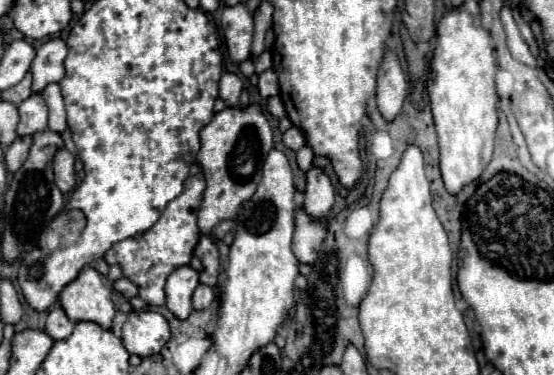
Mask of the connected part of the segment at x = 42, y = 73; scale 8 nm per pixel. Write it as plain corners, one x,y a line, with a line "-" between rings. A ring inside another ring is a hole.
53,37
45,41
31,63
33,73
33,91
41,91
47,83
59,83
65,75
63,59
67,57
67,45
61,37

